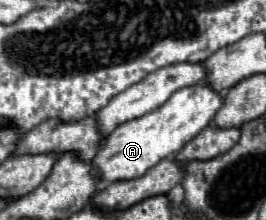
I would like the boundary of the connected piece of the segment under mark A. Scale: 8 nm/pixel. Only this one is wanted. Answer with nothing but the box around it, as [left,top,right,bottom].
[92,83,222,183]

